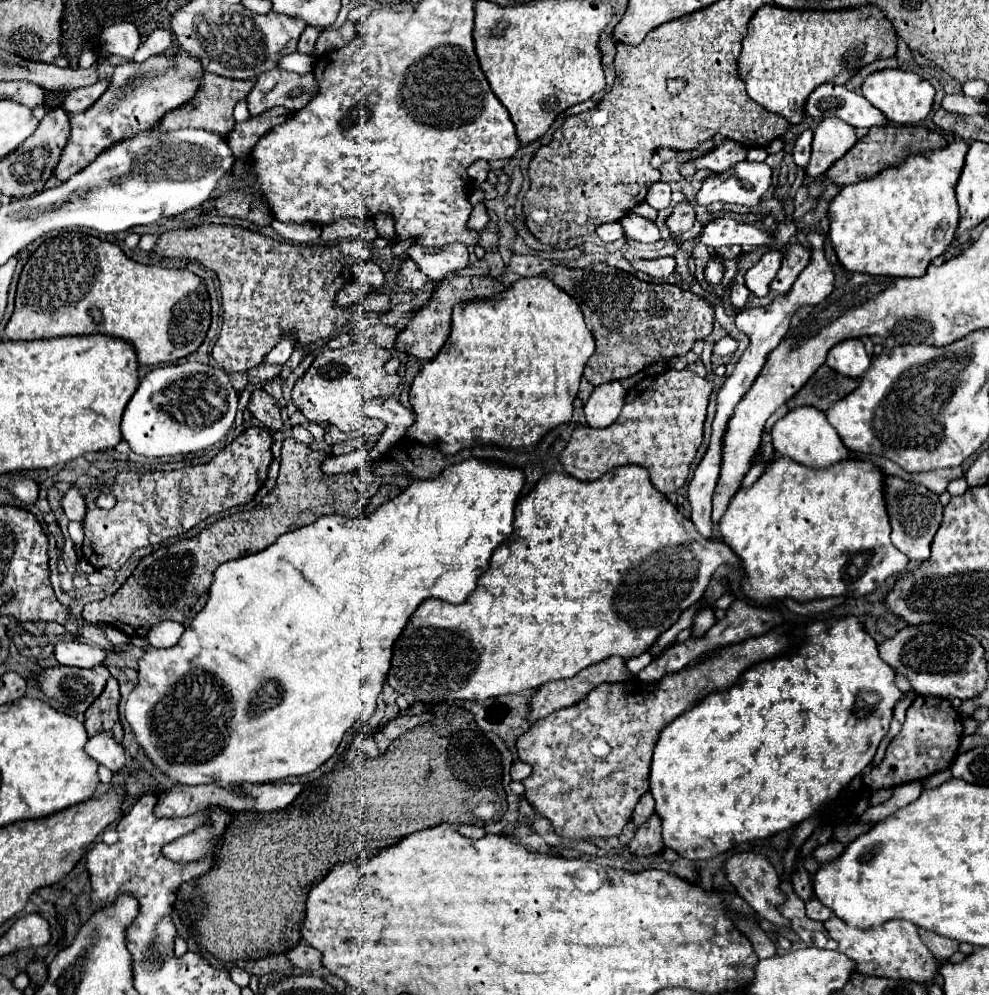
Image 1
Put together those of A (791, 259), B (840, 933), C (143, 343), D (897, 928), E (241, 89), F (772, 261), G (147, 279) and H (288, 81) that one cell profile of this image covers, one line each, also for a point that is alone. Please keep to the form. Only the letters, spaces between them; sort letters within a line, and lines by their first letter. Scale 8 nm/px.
A
B D
C G
E
F
H

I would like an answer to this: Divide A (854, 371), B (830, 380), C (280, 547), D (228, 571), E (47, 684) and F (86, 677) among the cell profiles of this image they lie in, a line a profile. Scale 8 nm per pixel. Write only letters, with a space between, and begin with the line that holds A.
A
B
C D
E F

